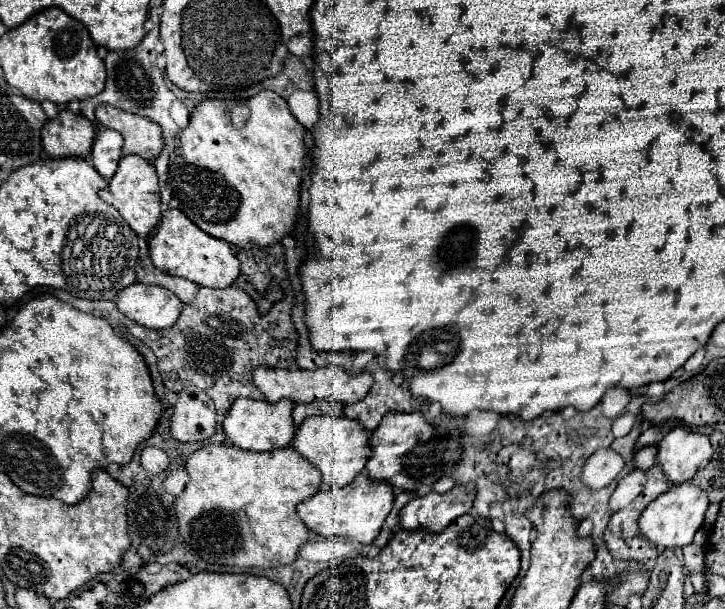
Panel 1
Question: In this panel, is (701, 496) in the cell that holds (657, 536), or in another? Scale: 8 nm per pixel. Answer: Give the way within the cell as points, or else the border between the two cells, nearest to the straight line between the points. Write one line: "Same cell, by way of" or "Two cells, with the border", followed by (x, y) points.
Same cell, by way of (658, 536), (700, 502)

